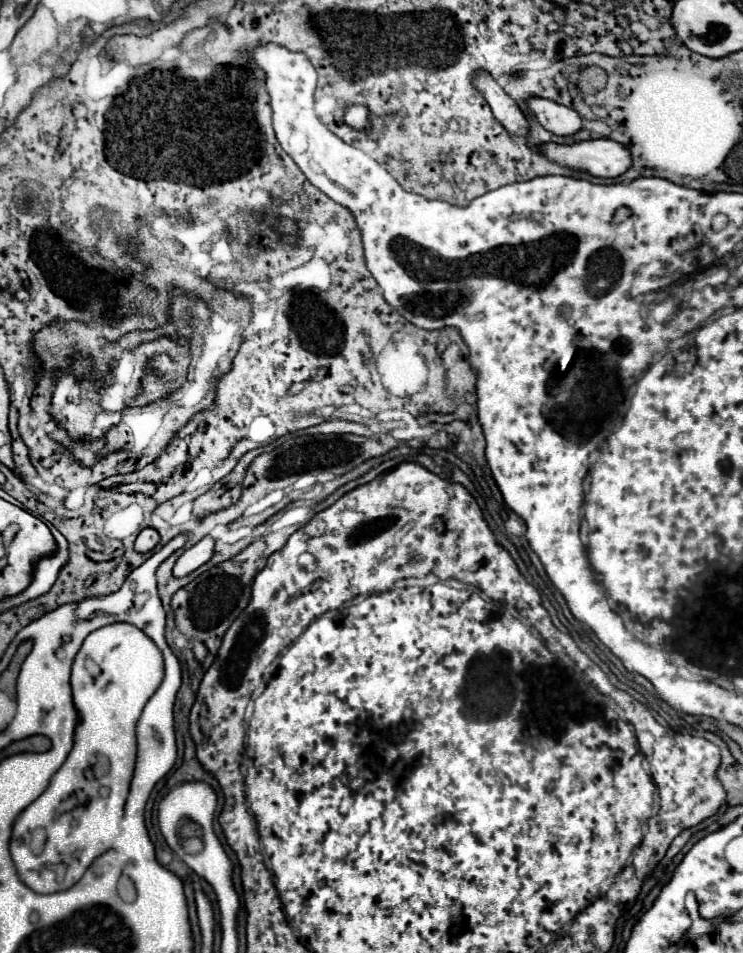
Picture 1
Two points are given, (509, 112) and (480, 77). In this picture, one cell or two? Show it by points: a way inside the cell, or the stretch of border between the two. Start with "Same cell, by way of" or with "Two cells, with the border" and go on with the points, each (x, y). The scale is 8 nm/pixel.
Same cell, by way of (492, 97)

